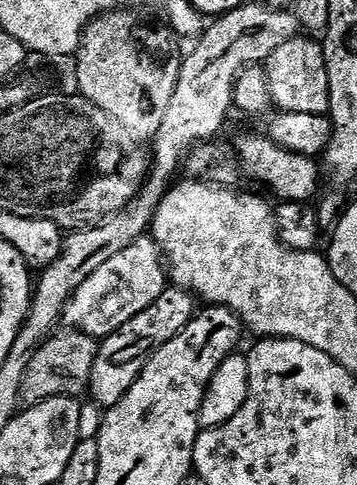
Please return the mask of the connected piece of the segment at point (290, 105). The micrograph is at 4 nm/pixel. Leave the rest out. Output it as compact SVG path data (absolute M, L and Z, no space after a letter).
M299 38L284 42L276 54L264 61L266 89L275 109L296 114L327 115L330 111L330 91L324 59L324 48L314 38Z

